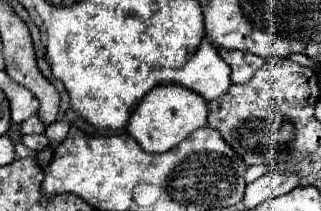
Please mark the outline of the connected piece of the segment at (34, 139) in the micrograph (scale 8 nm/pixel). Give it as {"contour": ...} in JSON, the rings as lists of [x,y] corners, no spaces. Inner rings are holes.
{"contour":[[[30,134],[30,136],[20,136],[20,142],[22,142],[24,146],[28,146],[30,150],[38,152],[38,150],[46,148],[46,144],[48,144],[48,138],[46,138],[44,134]]]}

